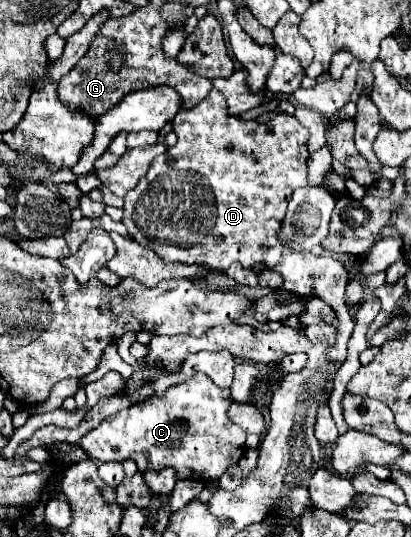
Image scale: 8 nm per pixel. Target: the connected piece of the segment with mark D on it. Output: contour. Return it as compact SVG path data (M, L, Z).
M211 90L205 102L199 102L193 110L177 112L173 118L173 132L177 134L177 144L159 154L149 172L125 196L123 224L129 228L133 240L145 248L153 248L167 262L197 264L219 272L225 272L237 260L247 268L255 262L263 262L265 268L275 270L285 278L289 292L317 296L335 310L339 328L331 358L341 366L345 362L347 342L355 324L349 308L345 306L345 286L349 280L347 270L331 256L313 256L307 252L295 254L295 250L285 248L279 240L281 222L287 214L287 202L293 190L307 186L307 128L301 126L295 116L285 112L277 112L275 118L267 122L247 122L239 116L229 116L225 110L225 96L219 90Z

